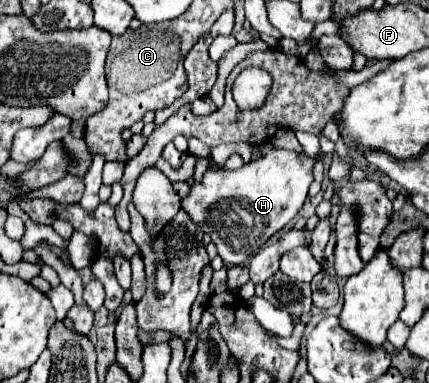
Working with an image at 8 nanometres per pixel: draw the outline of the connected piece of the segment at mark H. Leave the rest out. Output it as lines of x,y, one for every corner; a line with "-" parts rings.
266,145
260,147
260,153
262,157
246,163
242,169
206,171
204,181
194,183
190,195
182,199
182,209
186,209
198,225
204,225
204,233
212,237
218,247
218,255
228,267
248,263
256,253
256,247
264,245
298,215
314,181
312,169
316,161
324,159
322,151
316,157
308,157
304,151
268,149

